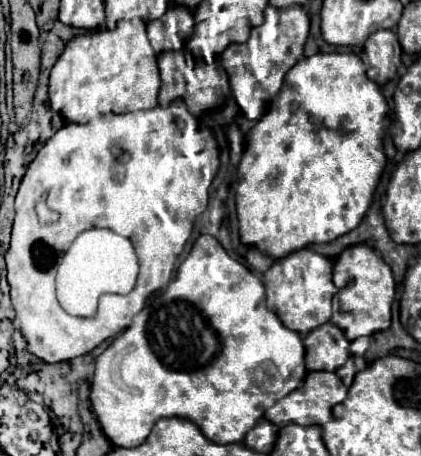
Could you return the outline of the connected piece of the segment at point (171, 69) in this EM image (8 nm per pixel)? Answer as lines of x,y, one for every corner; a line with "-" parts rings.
189,40
186,42
185,49
182,49
180,51
167,51
167,52
163,52
162,54
159,54
158,69
159,69
159,74
160,74
160,78
161,78
161,87
159,90
159,104
161,106
169,106
169,104
171,104
171,102
173,102
177,99
181,99
187,105
189,112
191,112
191,114
199,117
202,115
202,113
204,113
206,111
210,111
210,110
215,110
215,108
217,108
217,106
221,106
221,104
223,104
223,102
225,102
225,98
227,98
227,96
230,94
229,78
228,78
227,73
221,68
220,64
217,64
217,63
211,64
211,66
203,66
203,64
202,64
201,72
194,71
196,64
195,64
195,60
193,60
193,56
191,56
191,52
189,52
189,50
187,48
188,42
189,42

